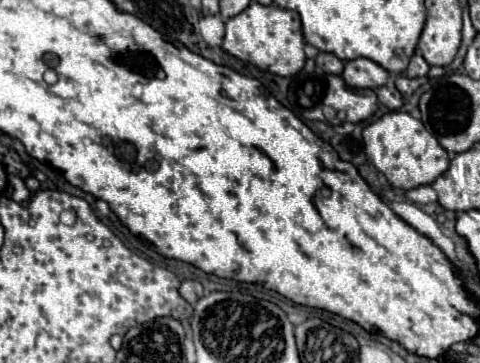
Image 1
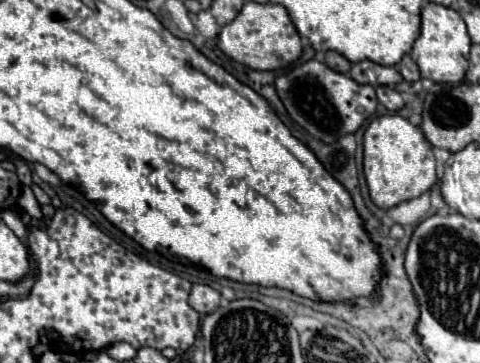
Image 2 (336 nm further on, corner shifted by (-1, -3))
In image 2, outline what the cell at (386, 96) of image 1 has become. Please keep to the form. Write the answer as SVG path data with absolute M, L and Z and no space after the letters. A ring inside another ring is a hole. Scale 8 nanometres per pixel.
M379 86L379 88L377 88L377 100L379 100L387 110L391 110L391 112L397 112L397 110L403 108L403 98L401 98L401 94L399 94L395 88L391 88L391 86Z

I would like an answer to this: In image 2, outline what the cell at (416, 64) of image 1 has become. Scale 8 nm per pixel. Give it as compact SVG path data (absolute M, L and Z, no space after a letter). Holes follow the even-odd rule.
M405 56L405 58L397 64L397 70L399 70L401 76L403 76L405 80L409 80L409 82L413 82L413 80L421 80L419 68L417 68L417 64L413 62L411 56Z

